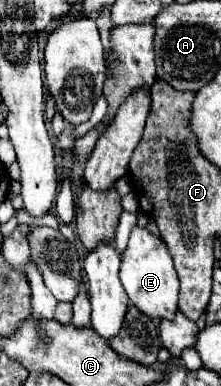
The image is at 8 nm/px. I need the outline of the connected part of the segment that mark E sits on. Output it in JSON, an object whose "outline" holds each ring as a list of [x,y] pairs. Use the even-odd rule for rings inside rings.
{"outline":[[[136,225],[130,233],[128,247],[122,253],[120,281],[130,297],[130,303],[136,305],[142,313],[160,319],[174,317],[178,309],[178,275],[174,269],[174,261],[166,243],[158,235],[152,235],[146,227]]]}

